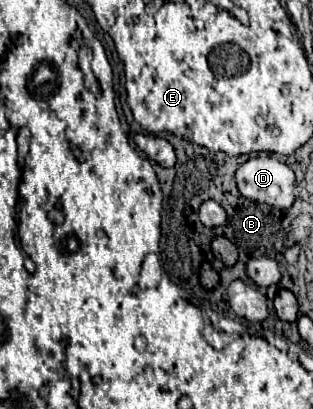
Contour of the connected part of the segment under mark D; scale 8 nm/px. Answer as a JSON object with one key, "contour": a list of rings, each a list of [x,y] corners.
{"contour":[[[251,156],[237,168],[237,188],[245,198],[273,208],[291,208],[295,200],[295,174],[275,156]]]}

